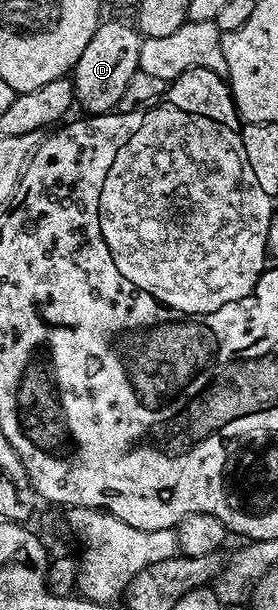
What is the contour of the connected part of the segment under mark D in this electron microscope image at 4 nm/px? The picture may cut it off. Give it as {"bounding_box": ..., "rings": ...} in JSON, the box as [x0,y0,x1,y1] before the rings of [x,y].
{"bounding_box":[72,19,143,116],"rings":[[[106,19],[99,23],[88,46],[84,46],[84,54],[80,54],[72,69],[74,98],[77,107],[83,108],[83,113],[105,116],[107,112],[117,109],[120,98],[124,98],[124,89],[127,88],[132,74],[139,71],[143,41],[133,23],[125,24],[122,20]]]}

